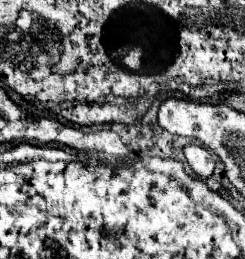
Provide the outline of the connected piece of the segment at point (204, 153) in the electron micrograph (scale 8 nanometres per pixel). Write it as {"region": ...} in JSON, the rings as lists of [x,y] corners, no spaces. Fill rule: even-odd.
{"region":[[[188,144],[184,148],[184,156],[186,156],[186,162],[188,162],[188,166],[192,168],[194,174],[198,174],[200,178],[210,178],[212,176],[214,158],[206,148],[196,146],[196,144]]]}

